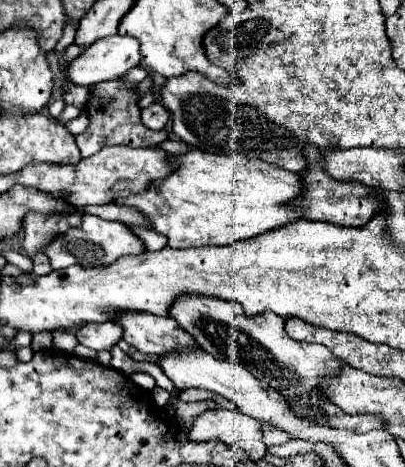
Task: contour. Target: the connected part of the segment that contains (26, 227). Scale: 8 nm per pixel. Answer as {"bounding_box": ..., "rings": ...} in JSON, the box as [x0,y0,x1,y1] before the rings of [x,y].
{"bounding_box":[23,212,81,274],"rings":[[[81,212],[71,214],[27,214],[23,222],[23,250],[33,260],[33,274],[49,274],[53,268],[47,260],[47,256],[41,252],[55,236],[65,234],[69,228],[79,228]]]}

